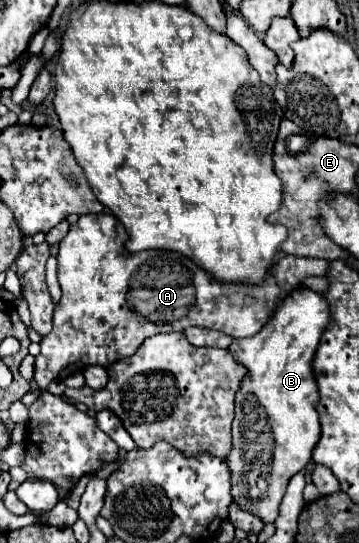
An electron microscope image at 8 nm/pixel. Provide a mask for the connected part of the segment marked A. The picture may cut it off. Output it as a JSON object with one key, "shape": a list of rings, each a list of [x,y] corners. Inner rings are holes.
{"shape":[[[86,213],[82,215],[74,227],[70,227],[68,235],[60,243],[58,251],[58,281],[62,287],[62,299],[54,311],[54,327],[40,341],[40,355],[34,363],[34,379],[40,389],[46,389],[56,379],[66,379],[68,375],[82,371],[90,365],[108,367],[114,361],[134,355],[144,339],[156,333],[172,333],[184,331],[186,327],[198,325],[206,329],[224,331],[226,335],[250,337],[268,321],[274,307],[292,291],[298,283],[302,283],[310,275],[328,273],[328,259],[308,259],[284,255],[268,273],[268,281],[262,285],[246,285],[246,283],[218,283],[210,279],[198,265],[194,265],[184,255],[172,251],[144,251],[144,253],[128,253],[124,249],[126,241],[124,225],[110,213]]]}

